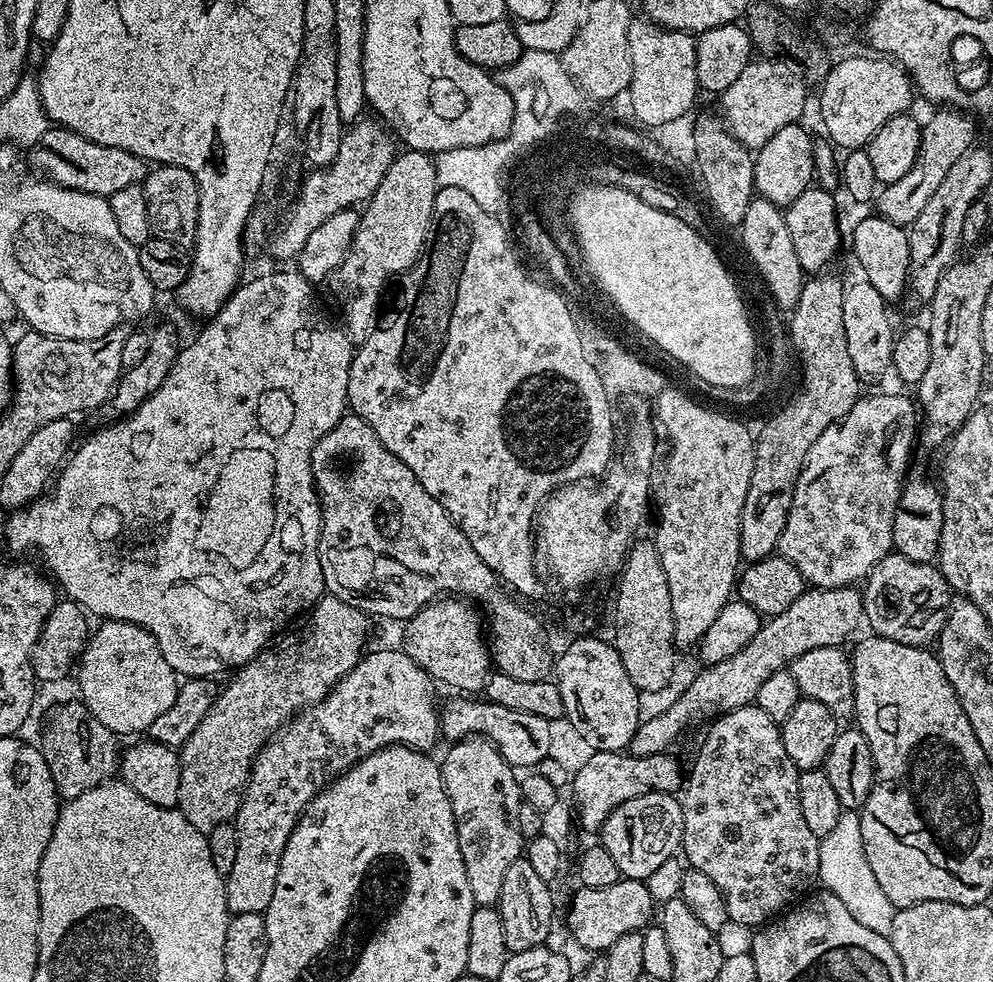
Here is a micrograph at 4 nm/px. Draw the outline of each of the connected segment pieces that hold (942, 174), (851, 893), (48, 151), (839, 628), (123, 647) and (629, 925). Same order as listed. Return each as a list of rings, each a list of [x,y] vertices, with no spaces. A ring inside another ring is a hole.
[[[936,110],[932,117],[923,121],[920,129],[920,145],[918,158],[914,158],[914,166],[910,166],[910,174],[906,178],[898,178],[898,182],[883,185],[874,200],[875,211],[884,219],[901,226],[911,226],[926,210],[926,202],[930,202],[934,190],[946,178],[950,166],[962,158],[969,148],[977,143],[976,124],[973,117],[964,110]]]
[[[841,811],[834,830],[822,837],[818,880],[827,891],[846,902],[846,910],[850,910],[850,914],[854,914],[854,918],[858,918],[858,922],[866,926],[866,930],[874,930],[883,936],[891,933],[898,909],[890,902],[890,898],[886,898],[882,886],[878,886],[878,878],[874,878],[874,870],[870,870],[870,862],[866,862],[859,811]]]
[[[49,126],[38,143],[31,145],[29,152],[32,153],[26,156],[27,163],[52,183],[105,198],[118,194],[118,190],[126,190],[126,186],[140,184],[150,171],[141,156],[114,146],[104,148],[98,142],[90,142],[85,136],[59,126]]]
[[[849,586],[846,588],[813,588],[809,587],[782,614],[765,619],[760,625],[758,634],[734,654],[734,658],[726,658],[724,662],[718,662],[711,666],[704,666],[696,673],[693,684],[680,695],[678,700],[664,714],[649,721],[641,723],[634,734],[630,745],[630,752],[634,756],[654,756],[667,753],[672,743],[691,726],[695,720],[703,716],[715,718],[723,713],[741,708],[755,701],[758,690],[762,690],[762,682],[770,678],[775,672],[785,671],[806,650],[818,650],[819,648],[839,648],[845,642],[844,639],[855,630],[864,620],[864,593],[859,587]]]
[[[104,620],[99,624],[76,666],[81,703],[117,736],[145,733],[163,711],[170,710],[177,698],[179,677],[162,657],[156,639],[144,628],[124,620]]]
[[[621,878],[614,886],[602,886],[602,890],[577,887],[568,908],[568,928],[572,936],[592,954],[603,953],[622,934],[638,932],[649,927],[654,901],[647,883],[643,880]]]

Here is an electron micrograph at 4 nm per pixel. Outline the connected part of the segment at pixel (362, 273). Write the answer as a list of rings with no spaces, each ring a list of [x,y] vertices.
[[[404,150],[392,161],[378,190],[367,200],[346,258],[326,281],[337,302],[344,304],[342,324],[353,341],[366,339],[378,326],[376,311],[388,279],[395,272],[407,272],[424,251],[437,191],[433,157],[427,152]]]

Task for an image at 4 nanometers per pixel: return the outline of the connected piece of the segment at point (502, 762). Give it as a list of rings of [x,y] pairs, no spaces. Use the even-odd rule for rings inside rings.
[[[468,736],[464,740],[455,741],[449,748],[452,749],[442,759],[442,771],[446,794],[454,810],[458,846],[462,850],[462,862],[466,866],[466,882],[470,882],[470,894],[474,894],[474,902],[478,906],[496,906],[500,902],[506,870],[510,870],[515,860],[521,859],[522,849],[526,844],[518,826],[518,810],[522,803],[520,780],[512,765],[483,736]]]

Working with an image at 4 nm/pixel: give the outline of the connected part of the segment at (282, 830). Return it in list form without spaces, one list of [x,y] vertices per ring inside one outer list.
[[[399,647],[396,648],[380,648],[377,652],[369,651],[360,657],[360,661],[352,670],[344,675],[338,683],[332,687],[326,694],[326,698],[322,698],[316,704],[309,704],[307,708],[301,708],[259,752],[256,753],[256,761],[252,763],[252,773],[248,776],[248,784],[244,788],[244,800],[240,803],[240,808],[236,811],[235,825],[238,834],[238,858],[234,858],[234,866],[226,873],[226,902],[228,903],[228,911],[232,914],[254,914],[255,912],[263,914],[270,906],[270,898],[274,898],[274,882],[278,882],[278,866],[282,858],[282,850],[286,850],[286,842],[290,838],[290,834],[294,830],[294,826],[300,821],[300,816],[306,810],[308,803],[322,791],[326,785],[331,784],[336,777],[348,768],[353,768],[355,764],[362,758],[366,758],[370,754],[374,754],[378,750],[388,748],[391,744],[404,744],[408,748],[419,748],[421,750],[431,749],[431,744],[435,740],[441,739],[440,734],[440,708],[436,704],[436,688],[431,676],[426,674],[426,670],[422,670],[422,666],[418,666],[418,662],[414,662],[414,658],[410,658]]]

